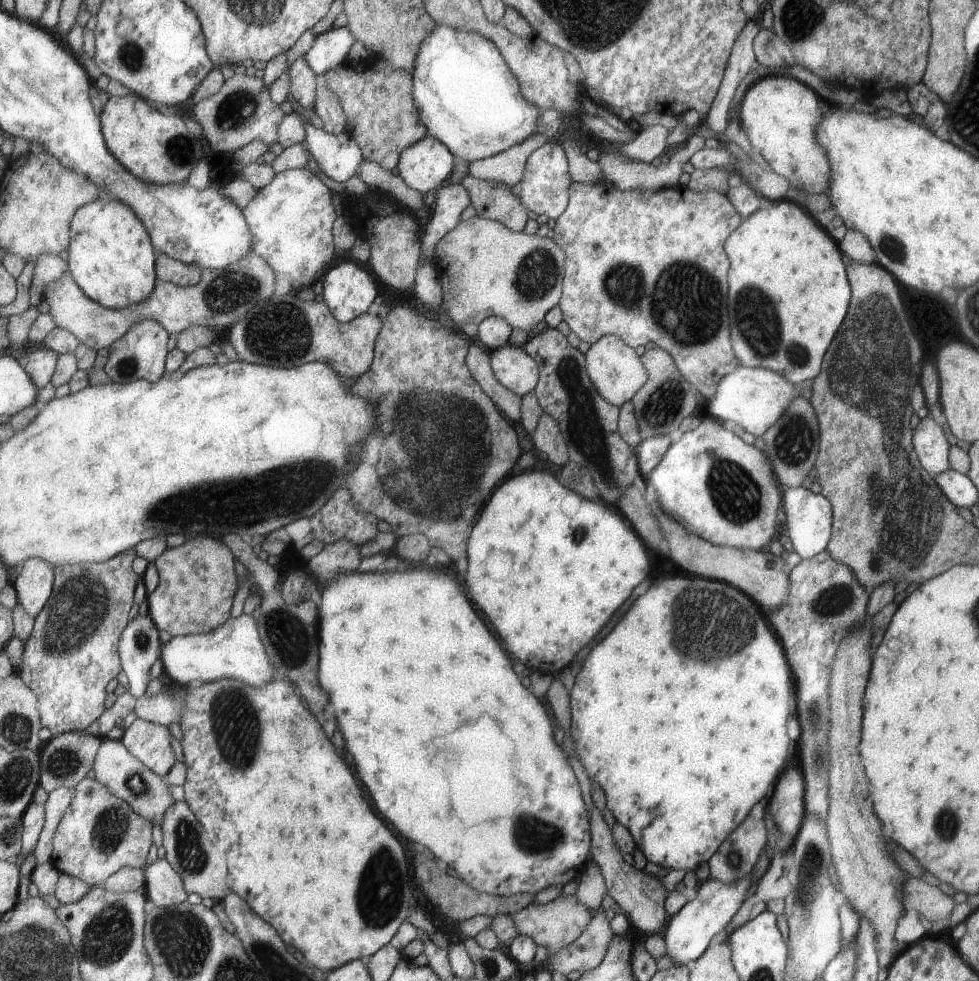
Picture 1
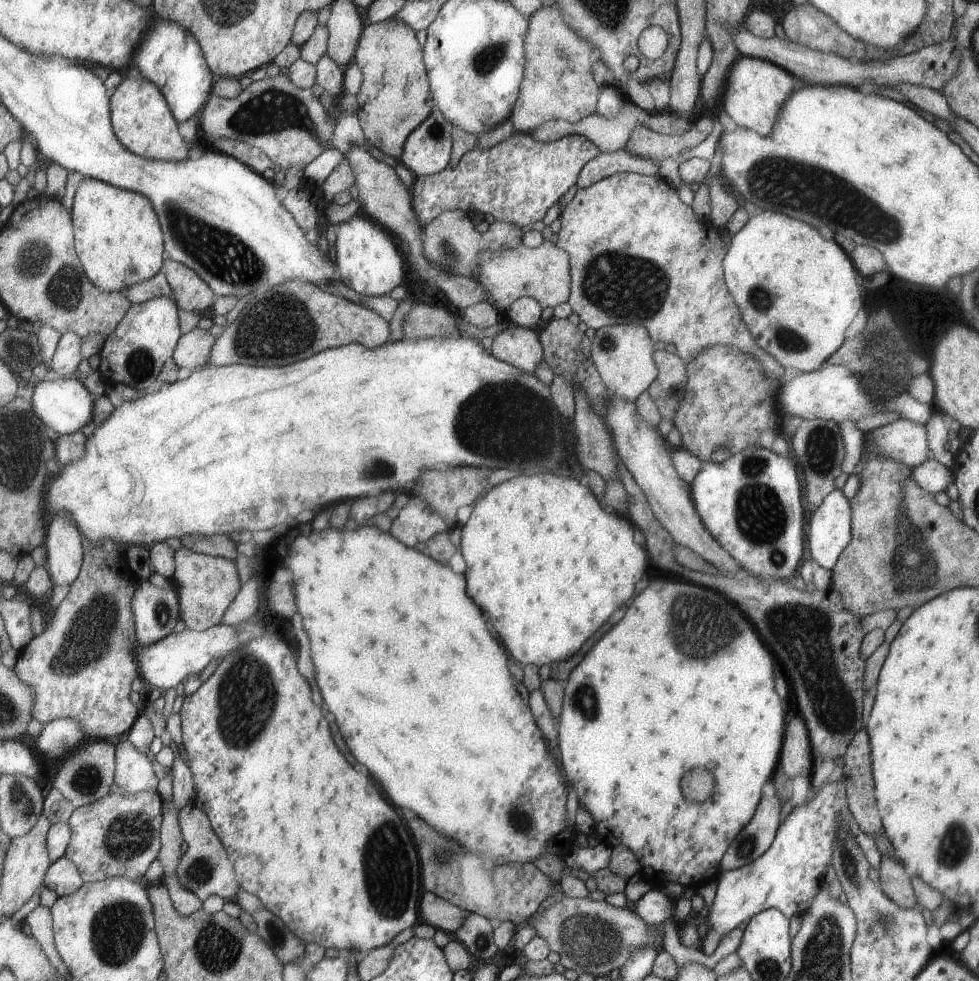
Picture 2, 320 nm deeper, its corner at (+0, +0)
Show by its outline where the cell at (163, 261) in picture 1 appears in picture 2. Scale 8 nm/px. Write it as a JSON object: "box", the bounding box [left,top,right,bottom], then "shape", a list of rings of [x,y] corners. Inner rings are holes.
{"box":[163,256,216,312],"shape":[[[167,256],[163,271],[181,308],[192,312],[205,312],[215,305],[216,293],[189,266]]]}

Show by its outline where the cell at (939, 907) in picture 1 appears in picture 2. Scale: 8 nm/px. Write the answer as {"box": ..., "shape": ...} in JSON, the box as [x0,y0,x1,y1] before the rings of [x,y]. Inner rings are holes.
{"box":[877,857,917,908],"shape":[[[882,857],[877,870],[877,887],[900,908],[917,907],[916,898],[910,884],[910,872],[892,858]]]}

